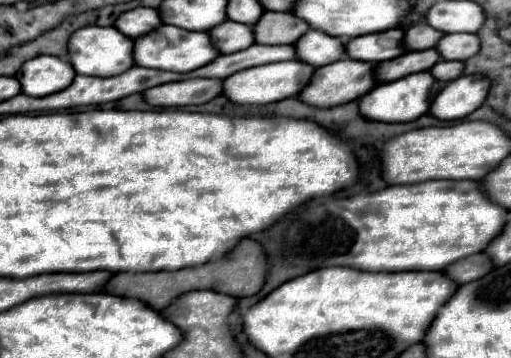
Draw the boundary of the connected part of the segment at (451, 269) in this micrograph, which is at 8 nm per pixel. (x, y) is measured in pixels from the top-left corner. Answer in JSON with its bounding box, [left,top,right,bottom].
[442,252,492,284]

